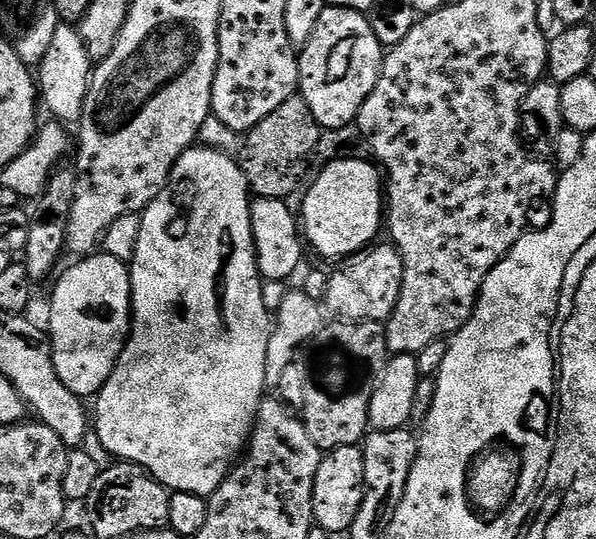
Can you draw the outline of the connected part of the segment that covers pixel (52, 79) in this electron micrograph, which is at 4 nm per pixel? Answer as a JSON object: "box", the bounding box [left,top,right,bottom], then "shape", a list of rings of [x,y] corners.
{"box":[35,23,91,126],"shape":[[[58,23],[47,54],[35,72],[35,83],[39,89],[39,100],[50,112],[54,121],[73,126],[80,121],[81,107],[85,101],[85,91],[89,85],[91,61],[81,41],[80,31],[72,23]]]}

